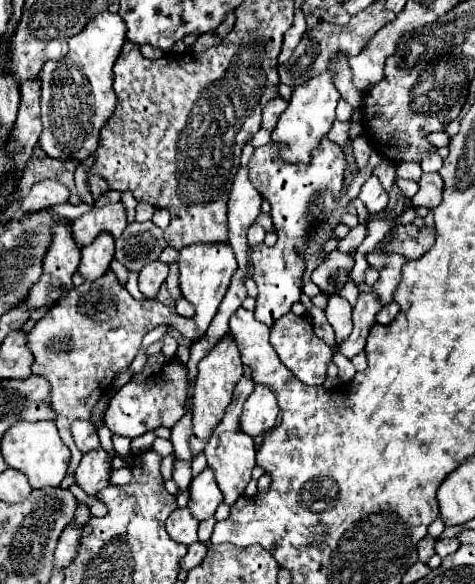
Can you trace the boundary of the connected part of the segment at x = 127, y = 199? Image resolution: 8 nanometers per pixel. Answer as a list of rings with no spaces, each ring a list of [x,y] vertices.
[[[123,193],[121,197],[121,203],[125,205],[125,215],[127,215],[127,221],[133,223],[135,221],[135,207],[137,207],[137,199],[129,193]]]

